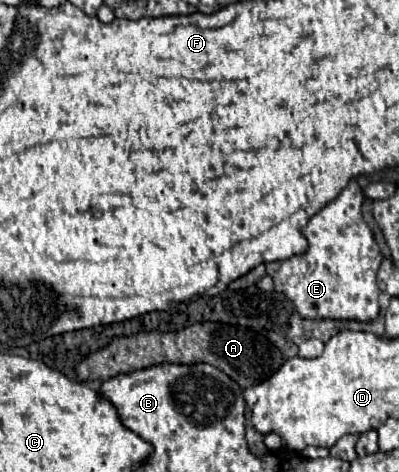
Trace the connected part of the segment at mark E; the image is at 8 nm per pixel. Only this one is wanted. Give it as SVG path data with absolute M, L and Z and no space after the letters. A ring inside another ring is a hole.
M352 179L346 189L322 207L304 227L304 235L310 243L306 253L288 261L266 263L266 273L272 275L276 291L284 293L302 317L358 321L372 321L378 317L380 289L376 285L376 271L382 263L382 255L370 227L362 219L362 201L364 193Z

